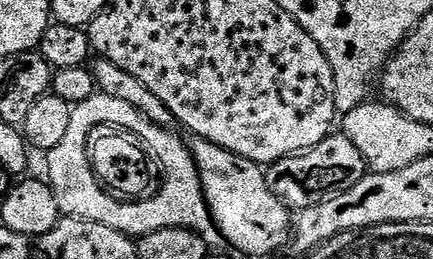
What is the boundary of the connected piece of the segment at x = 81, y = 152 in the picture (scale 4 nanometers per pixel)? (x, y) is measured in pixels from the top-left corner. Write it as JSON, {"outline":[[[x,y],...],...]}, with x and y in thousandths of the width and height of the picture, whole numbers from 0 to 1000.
{"outline":[[[222,359],[208,367],[206,378],[196,386],[194,398],[178,398],[166,409],[164,421],[164,463],[159,467],[159,502],[152,506],[150,529],[141,541],[141,560],[132,560],[118,583],[106,587],[104,614],[109,614],[109,676],[106,687],[113,695],[118,726],[122,730],[122,745],[132,761],[132,792],[136,795],[139,819],[148,834],[171,838],[178,846],[206,846],[215,861],[238,861],[242,869],[252,869],[261,884],[270,884],[273,892],[286,892],[291,907],[305,915],[328,915],[333,907],[342,907],[344,900],[353,900],[363,884],[390,884],[393,876],[432,876],[441,892],[457,892],[462,900],[476,896],[476,876],[485,880],[490,873],[487,853],[487,811],[478,803],[478,780],[473,776],[473,761],[469,757],[469,718],[464,714],[464,699],[460,695],[460,633],[450,625],[450,602],[441,595],[441,571],[434,564],[430,548],[420,552],[418,541],[411,537],[409,525],[402,521],[402,502],[379,498],[367,486],[363,475],[351,475],[346,459],[339,456],[337,444],[326,440],[323,429],[307,405],[298,405],[289,390],[279,390],[270,375],[252,375],[249,367],[236,359]]]}

